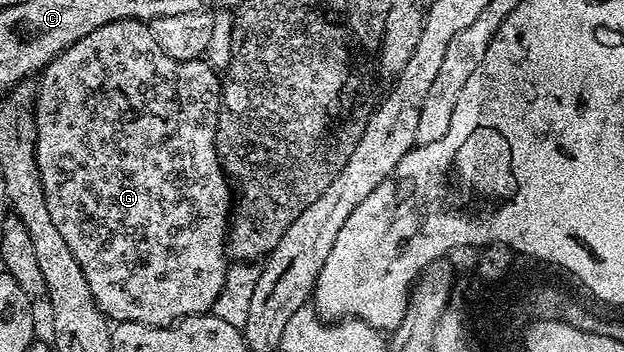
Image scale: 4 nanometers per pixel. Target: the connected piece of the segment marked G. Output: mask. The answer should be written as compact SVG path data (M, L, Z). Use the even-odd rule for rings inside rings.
M134 19L106 23L106 27L90 31L90 35L78 39L78 43L62 51L62 55L54 58L39 74L36 95L36 162L40 172L40 186L46 195L46 207L50 211L50 219L54 219L54 227L58 227L62 239L66 239L66 247L74 251L74 259L78 259L86 283L90 283L90 291L97 307L113 322L133 321L157 327L175 325L185 317L207 314L219 293L224 290L224 280L230 266L226 242L230 214L234 209L234 189L220 166L213 138L196 137L196 104L219 94L221 84L217 70L207 60L170 59L170 55L158 47L158 39L154 39L147 24Z

